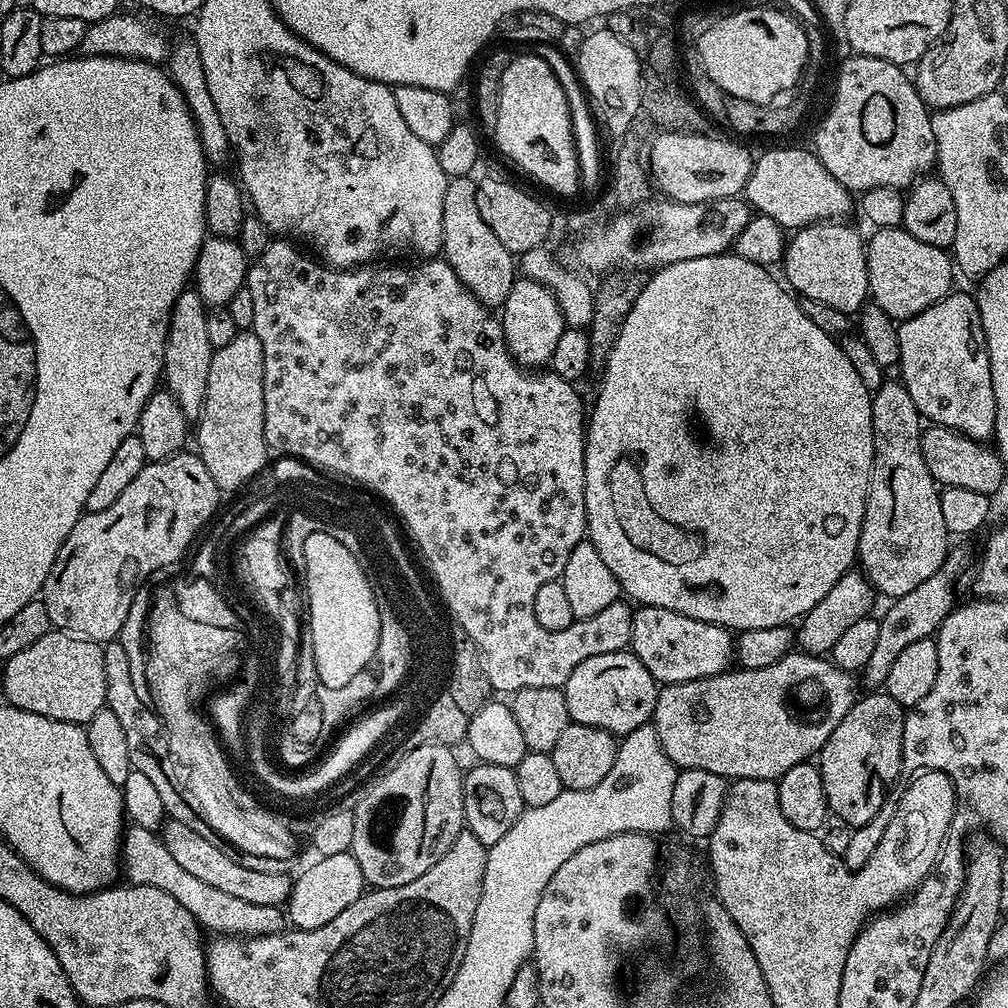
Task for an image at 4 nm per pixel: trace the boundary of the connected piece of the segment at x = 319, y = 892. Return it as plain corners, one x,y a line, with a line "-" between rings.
349,851
319,857
315,862
298,878
295,877
291,894
286,901
287,917
291,925
301,931
317,929
318,926
332,922
342,910
346,910
363,895
366,888
361,867

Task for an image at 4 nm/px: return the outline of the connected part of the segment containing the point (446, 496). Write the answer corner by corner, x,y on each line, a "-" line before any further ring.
273,239
267,250
261,256
257,256
251,261
248,269
247,283
251,287
252,297
254,298
254,322
250,331
258,338
258,342
262,342
262,358
264,359
264,440
268,444
269,449
281,457
293,457
301,460
315,469
322,470
322,468
325,468
328,472
337,472
340,476
349,476
350,479
357,480
360,483
357,485
363,486
369,493
375,494
380,500
381,498
384,499
396,511
397,517
395,516
395,519
400,524
401,522
404,523
405,530
412,535
413,542
420,547
420,552
424,555
424,560
428,563
428,568
432,571
433,578
436,579
436,588
440,591
439,599
448,607
449,617
459,623
462,630
473,640
473,644
479,652
480,661
483,664
484,676
488,680
489,689
493,693
505,692
505,694
511,694
518,690
533,688
534,686
563,688
564,683
570,678
570,674
574,674
574,666
582,666
582,662
586,662
586,658
590,658
594,654
610,654
625,651
631,645
633,613
633,609
625,601
619,600
611,603
601,613
591,615
590,618
576,619
575,622
562,631
544,629
539,624
538,618
532,620
533,612
528,612
528,576
524,576
524,568
528,568
528,560
540,560
540,556
552,556
552,504
580,504
580,469
584,467
586,404
584,408
579,394
576,393
577,385
571,380
562,379
558,373
551,370
529,370
517,364
516,359
510,354
510,350
504,341
504,331
500,325
499,315
493,314
485,304
478,302
478,298
474,298
474,294
460,281
458,274
454,274
454,270
448,264
448,261
443,258
424,258
419,262
413,263
416,264
413,268
361,266
341,270
331,267
319,259
316,259
317,261
311,260
310,257
303,256
298,249
292,247
296,246
294,246
291,239

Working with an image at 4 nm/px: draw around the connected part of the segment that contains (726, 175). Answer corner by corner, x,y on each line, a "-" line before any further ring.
671,130
659,134
661,136
653,142
648,156
646,152
646,168
651,183
655,187
657,184
667,199
677,200
679,204
697,204
731,196
739,197
743,193
752,173
754,156
742,145
713,134

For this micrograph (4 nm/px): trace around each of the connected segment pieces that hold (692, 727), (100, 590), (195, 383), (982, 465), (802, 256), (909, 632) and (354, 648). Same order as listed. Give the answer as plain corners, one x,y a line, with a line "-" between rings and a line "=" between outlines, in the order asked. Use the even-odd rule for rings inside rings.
803,650
787,652
774,666
766,666
762,670
750,670
749,668
737,667
735,670
719,672
717,676
710,676
706,680
691,680
690,682
678,682
677,684
663,685
656,694
656,711
654,713
654,727
662,750
675,762
677,769
683,770
710,770
710,774
718,774
729,781
738,780
775,780
779,781
790,766
811,761
819,753
835,727
846,717
847,712
858,699
856,692
857,677
851,672
843,672
831,659
820,654
809,654
=
185,450
176,456
171,456
169,460
153,460
145,464
142,470
138,470
138,478
134,478
134,482
130,482
130,486
126,486
125,492
119,496
118,502
114,502
114,506
106,506
106,510
98,510
97,512
85,511
84,515
80,517
79,522
74,526
74,530
70,530
66,542
62,542
62,546
58,550
58,558
54,558
54,566
50,566
50,574
46,578
42,589
42,599
46,606
46,614
50,614
50,622
53,629
83,636
85,640
97,642
115,641
126,622
126,614
130,614
132,599
138,585
143,581
140,579
143,576
150,575
151,572
158,571
159,568
168,568
171,564
178,563
187,554
188,547
192,544
192,539
203,530
204,523
216,512
216,503
222,499
222,493
216,487
214,478
210,478
210,470
206,470
206,466
201,462
199,455
192,453
191,456
190,452
=
195,290
184,291
178,302
174,302
164,347
163,383
167,391
176,395
178,406
182,406
182,414
190,422
199,421
200,411
206,402
206,382
210,382
210,362
214,349
210,346
206,331
208,313
204,299
=
928,426
923,429
920,445
922,458
926,458
926,466
936,479
937,485
944,488
978,490
982,494
992,496
1004,484
1006,466
1000,461
999,451
993,450
987,443
972,440
952,428
=
821,222
799,229
784,250
783,279
793,293
802,294
803,298
814,298
814,302
822,302
834,310
856,314
870,296
868,254
865,237
844,223
848,222
=
949,547
948,557
942,562
942,566
922,586
914,586
910,594
902,594
891,601
892,604
885,610
884,616
879,617
878,639
870,654
870,662
862,669
862,680
869,684
872,690
879,689
886,682
890,674
890,669
894,667
894,662
906,646
912,645
919,640
927,640
935,637
939,632
942,622
952,613
952,609
957,607
956,600
956,579
964,571
971,569
974,564
974,556
964,548
=
321,534
320,537
309,540
307,546
308,552
306,554
306,562
302,567
302,573
304,573
305,582
308,583
308,618
306,618
306,624
313,632
316,673
320,681
326,686
346,686
346,682
350,682
350,678
354,678
354,674
365,671
376,659
379,636
379,612
378,606
376,605
376,598
372,592
371,586
360,576
360,571
354,570
352,557
347,556
344,552
344,548
338,547
336,540
328,540
327,534

